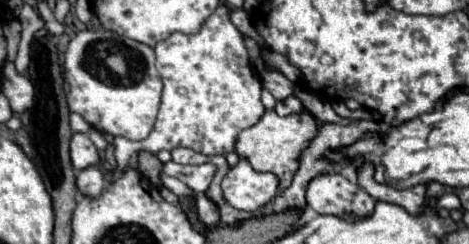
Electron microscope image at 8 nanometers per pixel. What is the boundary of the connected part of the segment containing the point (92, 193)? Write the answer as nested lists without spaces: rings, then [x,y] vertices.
[[[87,167],[85,171],[77,173],[77,189],[85,197],[99,197],[105,187],[103,173],[97,167]]]

